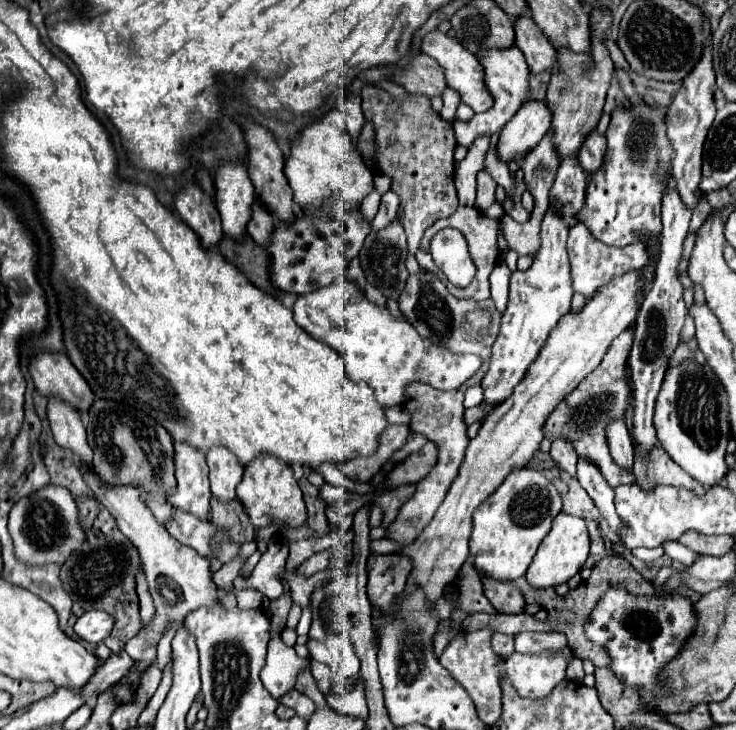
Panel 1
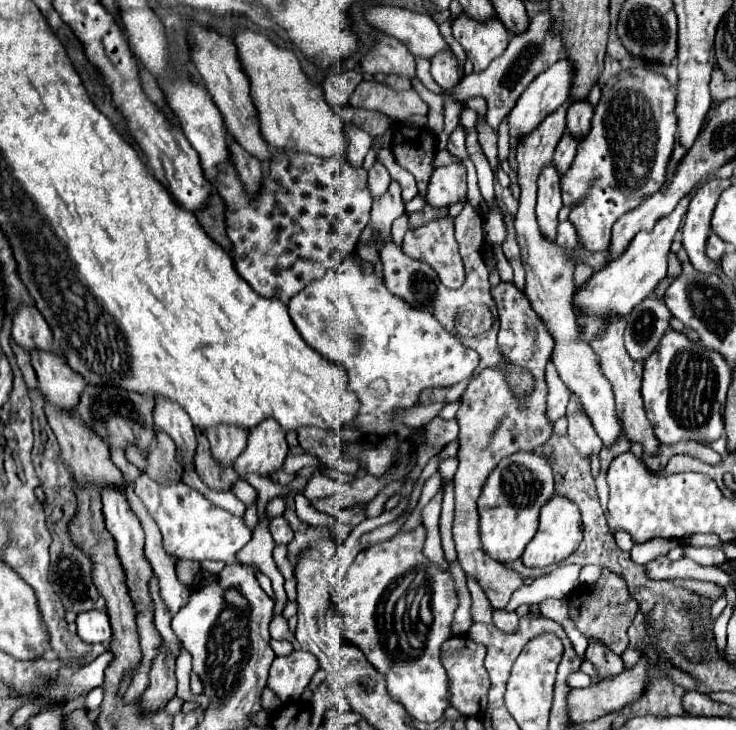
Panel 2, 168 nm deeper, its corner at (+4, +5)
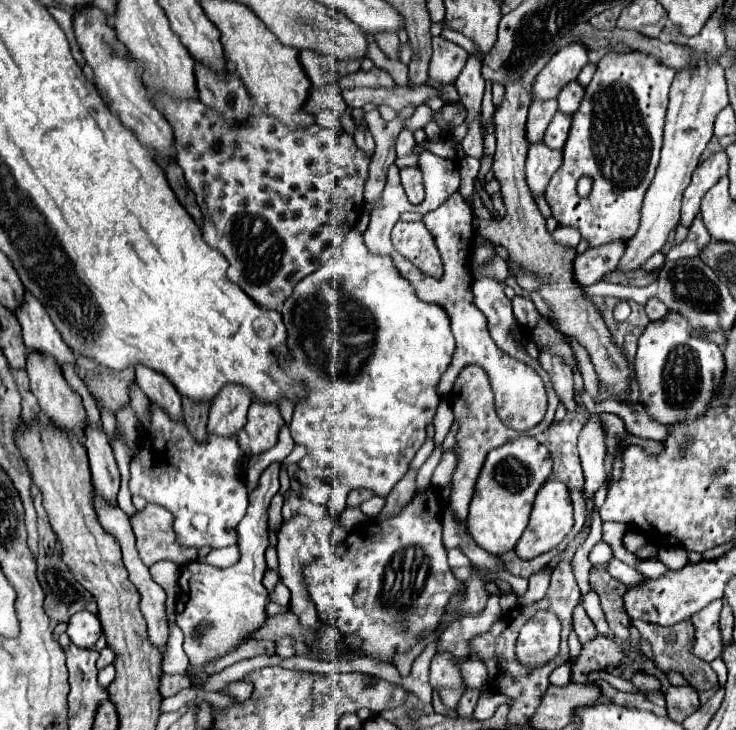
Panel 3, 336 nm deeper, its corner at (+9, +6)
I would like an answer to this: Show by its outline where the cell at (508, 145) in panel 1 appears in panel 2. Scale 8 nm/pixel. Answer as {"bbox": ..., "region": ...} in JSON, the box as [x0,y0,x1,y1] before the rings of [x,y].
{"bbox":[509,59,575,137],"region":[[[561,59],[561,61],[553,63],[547,71],[543,71],[539,77],[535,77],[535,81],[523,91],[517,105],[509,113],[509,135],[521,137],[521,135],[531,133],[543,121],[543,117],[547,117],[557,107],[567,103],[569,91],[571,91],[571,85],[573,85],[573,77],[575,77],[575,69],[573,69],[573,63],[569,59]]]}

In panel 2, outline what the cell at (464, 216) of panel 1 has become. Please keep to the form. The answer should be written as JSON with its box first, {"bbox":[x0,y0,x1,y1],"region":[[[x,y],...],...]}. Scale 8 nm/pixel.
{"bbox":[403,219,465,289],"region":[[[441,219],[441,221],[429,221],[427,225],[421,225],[417,229],[409,229],[403,237],[403,251],[417,261],[423,261],[427,265],[431,265],[441,283],[449,289],[459,289],[463,285],[465,279],[465,271],[463,271],[463,261],[461,255],[457,251],[457,241],[453,237],[453,219]]]}

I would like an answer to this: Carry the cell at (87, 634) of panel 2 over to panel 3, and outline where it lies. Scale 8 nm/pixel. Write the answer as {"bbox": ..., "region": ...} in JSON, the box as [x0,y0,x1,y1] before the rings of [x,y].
{"bbox":[66,610,102,648],"region":[[[88,610],[76,612],[68,620],[66,634],[70,636],[72,644],[76,644],[78,648],[92,648],[102,634],[102,624],[94,612],[88,612]]]}

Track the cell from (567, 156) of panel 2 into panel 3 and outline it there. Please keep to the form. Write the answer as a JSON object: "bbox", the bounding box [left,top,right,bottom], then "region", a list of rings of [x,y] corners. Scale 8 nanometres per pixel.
{"bbox":[544,112,570,150],"region":[[[556,112],[554,120],[550,122],[550,126],[548,126],[546,134],[544,134],[544,144],[548,148],[562,150],[566,140],[568,140],[568,132],[570,132],[570,116]]]}

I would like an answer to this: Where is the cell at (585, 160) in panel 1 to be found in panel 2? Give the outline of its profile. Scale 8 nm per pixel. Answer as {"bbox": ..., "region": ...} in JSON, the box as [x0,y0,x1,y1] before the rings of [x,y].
{"bbox":[567,99,593,137],"region":[[[587,99],[581,101],[573,101],[567,109],[567,129],[571,135],[575,137],[583,137],[589,131],[591,125],[591,117],[593,117],[593,107]]]}

